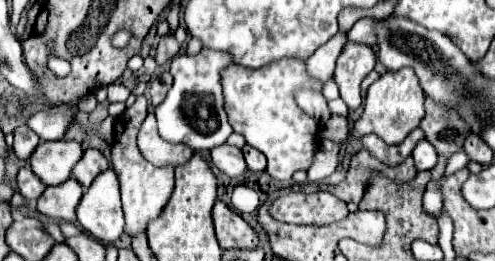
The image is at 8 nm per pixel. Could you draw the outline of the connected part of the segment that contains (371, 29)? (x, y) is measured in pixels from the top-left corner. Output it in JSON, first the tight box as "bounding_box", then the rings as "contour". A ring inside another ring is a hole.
{"bounding_box":[348,18,376,46],"contour":[[[374,18],[358,20],[348,32],[348,38],[354,42],[366,42],[370,46],[376,46],[376,20]]]}

